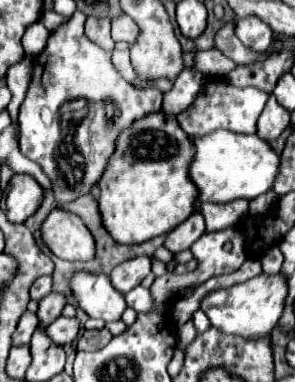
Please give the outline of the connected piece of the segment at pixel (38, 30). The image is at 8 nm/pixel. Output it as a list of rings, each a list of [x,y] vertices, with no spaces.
[[[35,21],[27,27],[27,31],[23,35],[23,49],[25,49],[27,59],[37,57],[37,53],[41,53],[41,49],[45,49],[47,37],[49,37],[49,31],[41,21]]]

